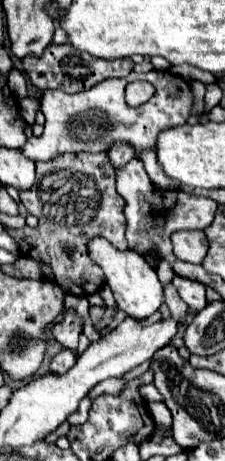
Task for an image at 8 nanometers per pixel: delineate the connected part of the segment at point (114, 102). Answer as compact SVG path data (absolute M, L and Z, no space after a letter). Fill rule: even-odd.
M132 71L124 79L108 79L76 95L64 93L60 89L44 91L40 103L42 113L46 113L44 133L40 137L30 137L26 145L20 147L20 153L26 153L26 157L32 161L50 161L64 153L106 153L106 149L112 149L114 141L124 141L136 149L136 159L140 159L142 151L156 151L158 133L188 121L192 115L192 105L194 97L190 85L180 75L170 71ZM136 79L150 81L156 91L148 103L130 107L124 101L124 87Z

